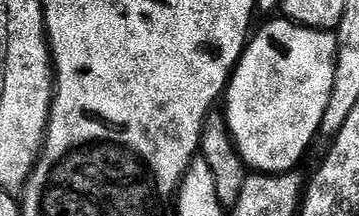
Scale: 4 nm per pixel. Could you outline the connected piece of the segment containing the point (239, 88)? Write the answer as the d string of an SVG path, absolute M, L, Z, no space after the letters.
M285 19L277 20L268 22L259 33L257 30L249 38L224 94L226 126L243 165L253 172L267 175L297 170L314 136L319 136L324 111L328 111L328 99L332 95L338 58L338 38L333 32L309 29Z

